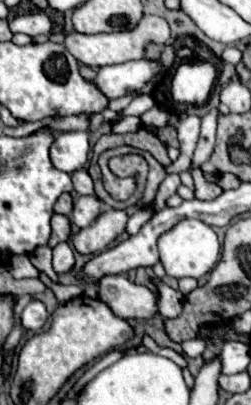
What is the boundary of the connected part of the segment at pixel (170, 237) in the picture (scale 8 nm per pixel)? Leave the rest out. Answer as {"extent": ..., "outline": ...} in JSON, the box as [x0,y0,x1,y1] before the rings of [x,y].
{"extent":[157,218,221,280],"outline":[[[195,218],[181,220],[177,226],[167,230],[165,234],[161,234],[157,248],[159,248],[161,264],[163,264],[165,272],[177,280],[179,278],[203,278],[219,262],[219,252],[221,252],[221,244],[219,244],[217,234],[213,232],[213,228]]]}

